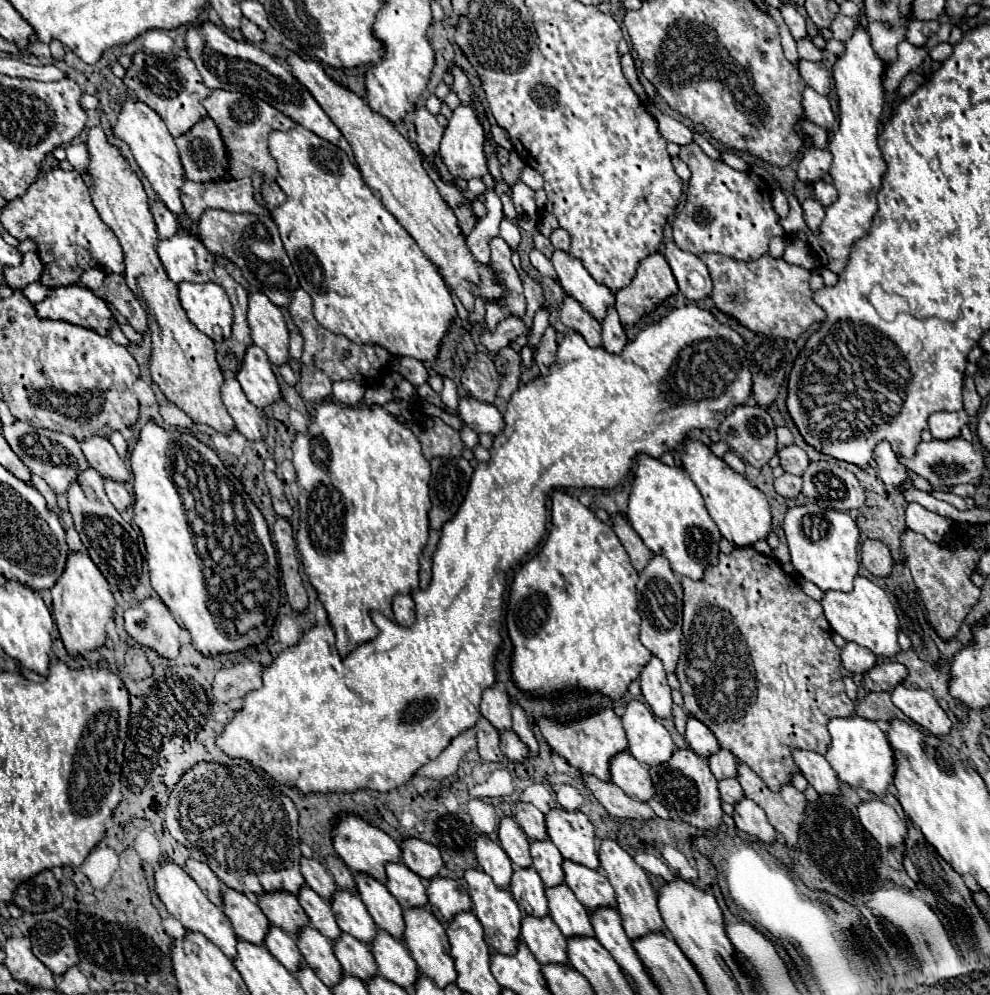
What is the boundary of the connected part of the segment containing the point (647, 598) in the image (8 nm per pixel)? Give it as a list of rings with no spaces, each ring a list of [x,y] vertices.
[[[654,556],[644,572],[640,574],[640,580],[636,584],[638,588],[638,612],[642,616],[642,630],[640,630],[640,642],[662,660],[666,672],[674,672],[678,656],[682,652],[680,640],[682,640],[682,588],[678,578],[674,576],[672,568],[668,568],[668,560],[664,556]]]

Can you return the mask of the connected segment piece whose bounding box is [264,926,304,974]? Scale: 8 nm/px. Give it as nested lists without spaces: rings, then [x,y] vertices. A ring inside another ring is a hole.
[[[270,926],[270,932],[266,936],[266,942],[264,946],[268,948],[268,952],[286,968],[290,970],[292,974],[296,974],[304,960],[302,960],[302,954],[298,950],[298,944],[296,944],[296,938],[288,932],[282,932],[280,928],[276,926]]]

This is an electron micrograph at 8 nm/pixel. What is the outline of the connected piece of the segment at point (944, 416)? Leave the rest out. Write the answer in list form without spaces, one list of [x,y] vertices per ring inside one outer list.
[[[960,410],[960,412],[934,412],[930,416],[930,434],[936,440],[960,438],[960,430],[968,422],[970,422],[970,418],[964,410]]]

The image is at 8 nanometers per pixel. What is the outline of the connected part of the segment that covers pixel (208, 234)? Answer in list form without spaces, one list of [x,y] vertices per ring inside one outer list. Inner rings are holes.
[[[210,208],[198,220],[198,234],[206,250],[210,250],[216,256],[228,258],[236,268],[242,270],[248,284],[260,288],[276,306],[288,306],[294,290],[300,288],[298,276],[292,270],[292,262],[280,240],[278,226],[270,216],[232,214],[226,210]]]

